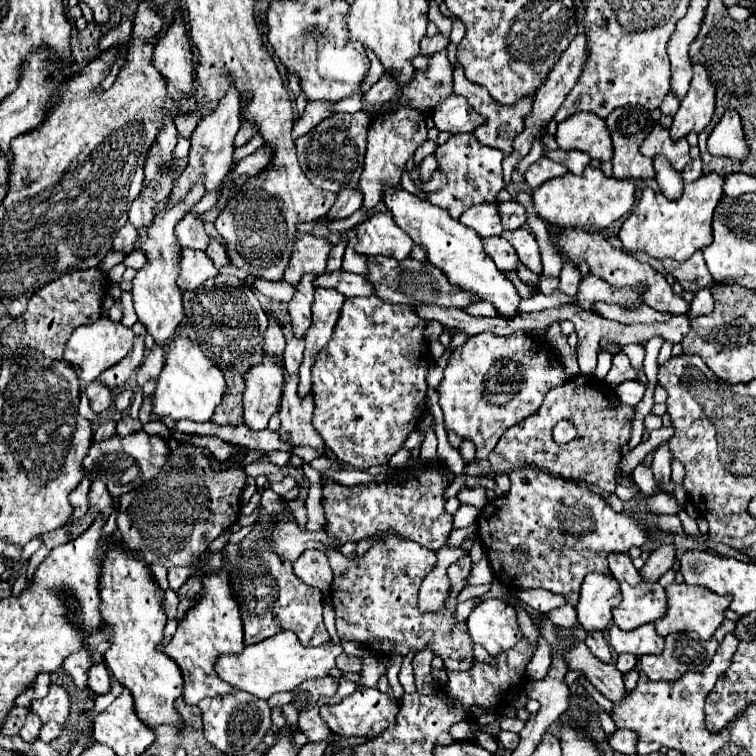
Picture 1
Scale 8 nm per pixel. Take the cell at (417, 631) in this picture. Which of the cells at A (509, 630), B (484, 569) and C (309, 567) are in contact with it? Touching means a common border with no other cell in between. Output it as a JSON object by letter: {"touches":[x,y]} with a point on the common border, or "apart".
{"A":{"touches":[469,634]},"B":{"touches":[468,574]},"C":{"touches":[330,568]}}

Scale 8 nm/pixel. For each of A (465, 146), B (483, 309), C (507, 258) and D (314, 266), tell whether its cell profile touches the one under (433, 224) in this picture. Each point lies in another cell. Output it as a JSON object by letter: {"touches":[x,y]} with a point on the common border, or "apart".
{"A":{"touches":[443,209]},"B":{"touches":[491,305]},"C":{"touches":[491,257]},"D":"apart"}

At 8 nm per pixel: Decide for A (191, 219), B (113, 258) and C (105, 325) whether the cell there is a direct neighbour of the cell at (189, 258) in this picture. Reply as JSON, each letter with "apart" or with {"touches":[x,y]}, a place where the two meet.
{"A":{"touches":[193,248]},"B":"apart","C":"apart"}

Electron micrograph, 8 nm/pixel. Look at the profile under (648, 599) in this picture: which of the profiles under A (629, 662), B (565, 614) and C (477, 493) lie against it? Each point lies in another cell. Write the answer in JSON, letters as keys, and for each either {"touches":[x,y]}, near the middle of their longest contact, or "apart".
{"A":"apart","B":"apart","C":"apart"}

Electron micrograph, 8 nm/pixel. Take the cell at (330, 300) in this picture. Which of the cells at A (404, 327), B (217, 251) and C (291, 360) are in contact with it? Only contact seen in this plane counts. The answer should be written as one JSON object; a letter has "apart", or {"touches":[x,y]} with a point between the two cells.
{"A":{"touches":[325,346]},"B":"apart","C":{"touches":[303,355]}}

